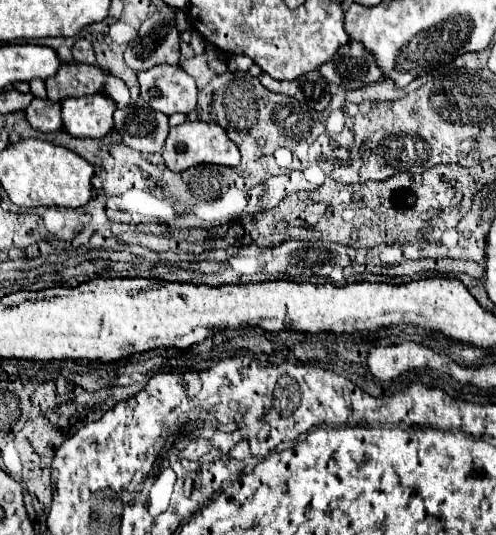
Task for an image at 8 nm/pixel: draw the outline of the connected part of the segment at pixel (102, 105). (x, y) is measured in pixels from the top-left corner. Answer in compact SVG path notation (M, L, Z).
M89 95L61 101L65 131L79 139L99 139L113 129L113 113L117 105L103 95Z

